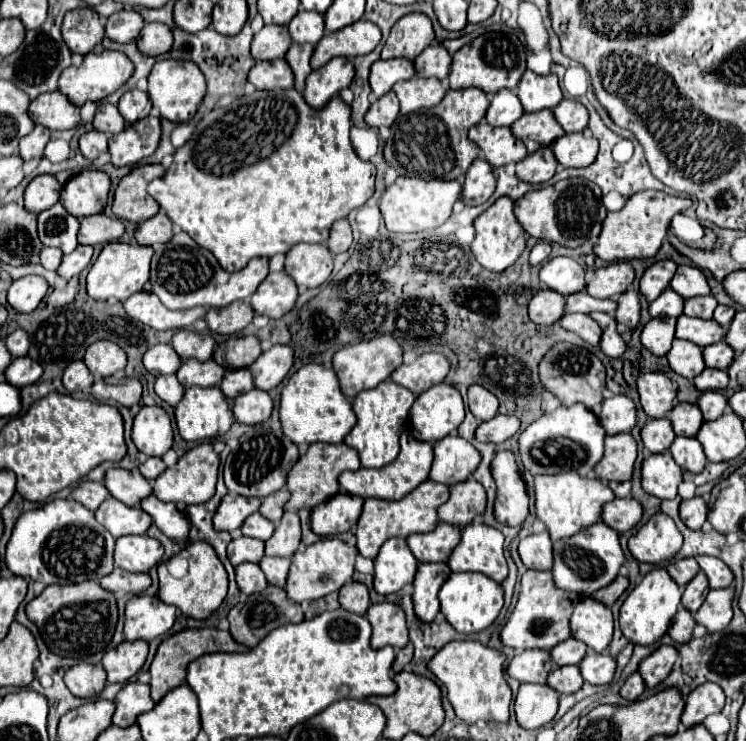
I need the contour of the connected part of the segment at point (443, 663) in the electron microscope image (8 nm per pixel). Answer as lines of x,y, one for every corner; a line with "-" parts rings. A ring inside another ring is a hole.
450,642
446,644
430,662
428,670
446,686
448,700
454,712
466,724
476,722
508,722
508,708
512,692
504,680
504,660
506,656
492,650
480,642

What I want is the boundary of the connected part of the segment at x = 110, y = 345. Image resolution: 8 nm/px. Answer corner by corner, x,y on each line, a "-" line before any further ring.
94,342
86,350
84,364
96,378
106,378
126,368
126,352
114,342

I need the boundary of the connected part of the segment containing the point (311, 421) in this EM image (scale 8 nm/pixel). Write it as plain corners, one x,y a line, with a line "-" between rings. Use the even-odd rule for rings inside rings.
306,364
296,374
292,374
282,390
280,422
284,434
298,446
308,446
314,442
338,444
356,426
356,414
348,398
342,394
334,370
324,368
322,364

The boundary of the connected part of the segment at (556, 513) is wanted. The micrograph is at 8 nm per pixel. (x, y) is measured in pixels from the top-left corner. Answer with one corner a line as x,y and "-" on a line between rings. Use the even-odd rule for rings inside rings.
574,472
536,476
534,484
536,484
536,514
546,524
550,538
554,542
574,536
574,534
578,534
578,530
598,522
600,514
602,514
602,506
616,498
614,492
610,490
610,486
606,486
604,482
582,478

